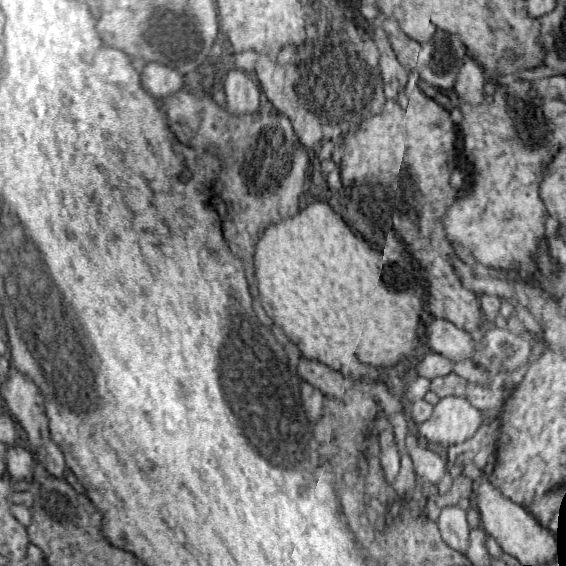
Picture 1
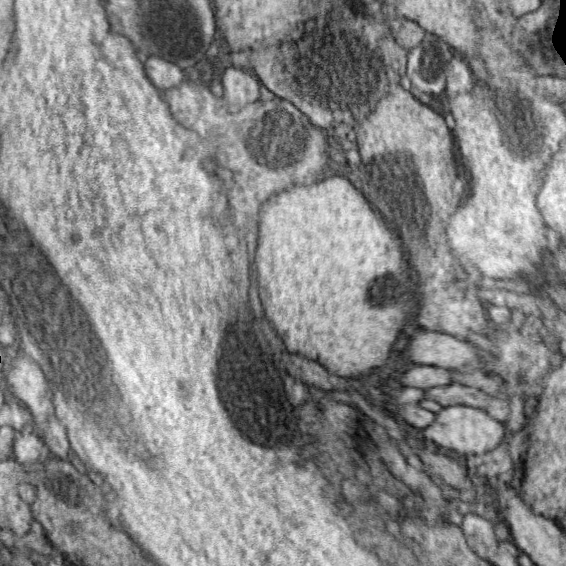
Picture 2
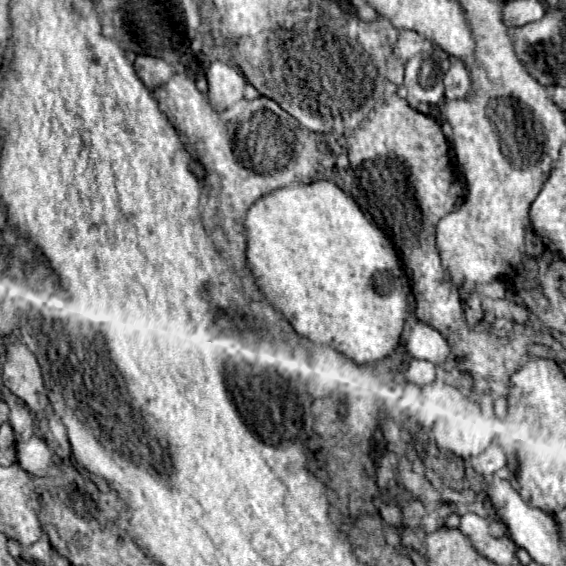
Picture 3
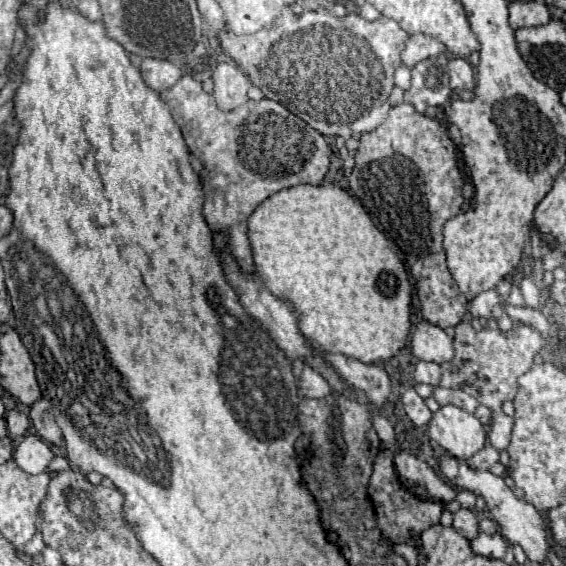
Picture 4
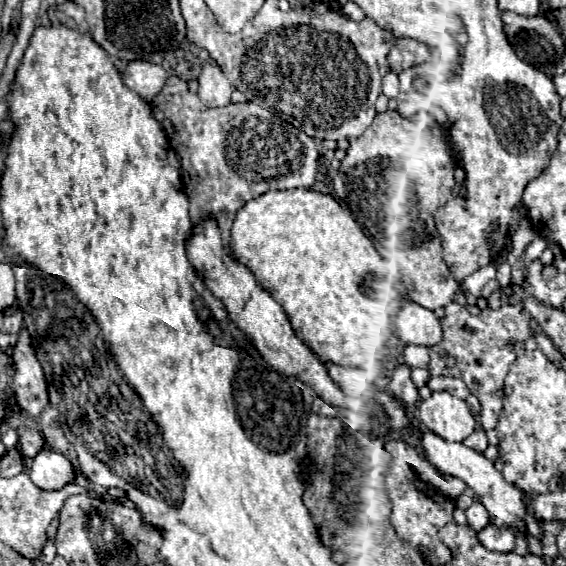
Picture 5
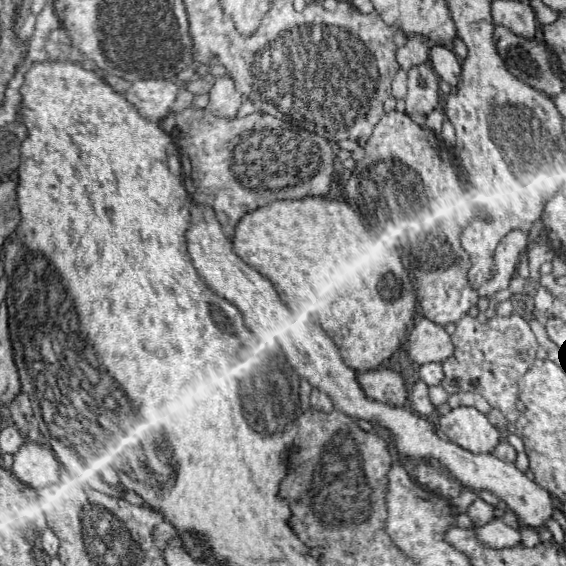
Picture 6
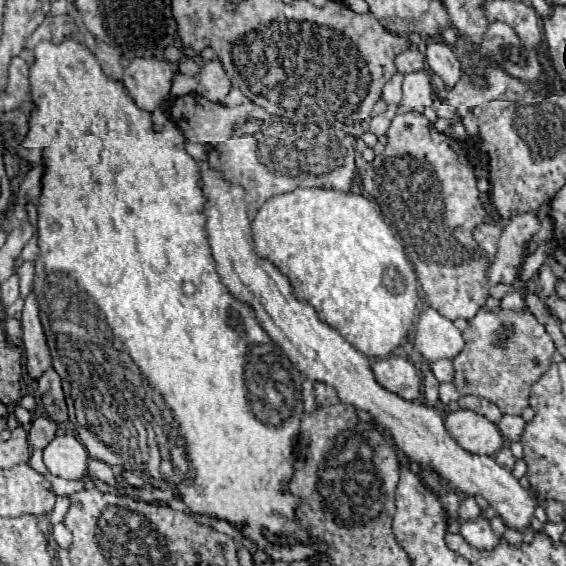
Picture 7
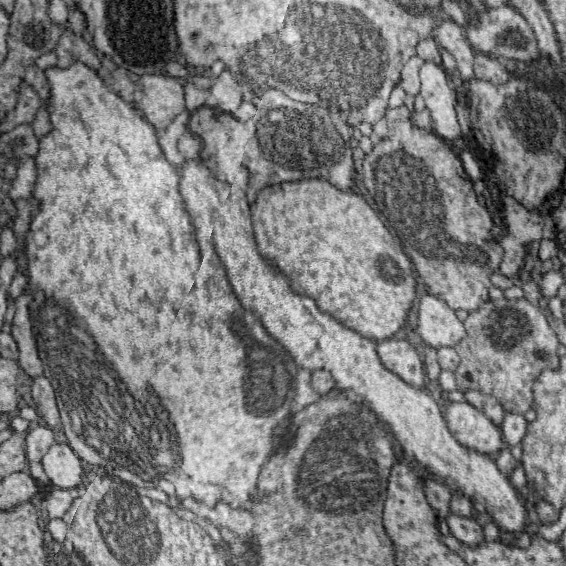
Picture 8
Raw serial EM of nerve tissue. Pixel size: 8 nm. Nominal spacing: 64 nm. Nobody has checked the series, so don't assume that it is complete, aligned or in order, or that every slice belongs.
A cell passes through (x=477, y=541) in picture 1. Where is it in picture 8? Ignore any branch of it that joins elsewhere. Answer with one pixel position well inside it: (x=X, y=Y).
(x=467, y=531)

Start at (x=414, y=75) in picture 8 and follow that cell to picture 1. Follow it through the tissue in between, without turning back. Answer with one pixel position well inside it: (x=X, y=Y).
(x=391, y=68)

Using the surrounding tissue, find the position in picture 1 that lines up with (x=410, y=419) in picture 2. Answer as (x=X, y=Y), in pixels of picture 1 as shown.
(x=415, y=413)

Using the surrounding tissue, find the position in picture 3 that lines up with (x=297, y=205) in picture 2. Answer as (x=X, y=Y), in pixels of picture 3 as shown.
(x=285, y=209)

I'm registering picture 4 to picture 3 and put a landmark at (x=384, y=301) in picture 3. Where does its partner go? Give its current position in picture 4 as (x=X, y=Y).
(x=390, y=303)

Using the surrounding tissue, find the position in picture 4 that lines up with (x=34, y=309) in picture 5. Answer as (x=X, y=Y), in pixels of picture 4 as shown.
(x=24, y=294)

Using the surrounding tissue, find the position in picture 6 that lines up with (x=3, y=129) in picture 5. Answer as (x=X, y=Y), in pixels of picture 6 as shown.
(x=8, y=133)

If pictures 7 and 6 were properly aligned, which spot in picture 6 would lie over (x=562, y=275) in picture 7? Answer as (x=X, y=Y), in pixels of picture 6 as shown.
(x=553, y=277)

